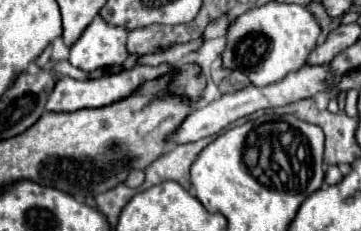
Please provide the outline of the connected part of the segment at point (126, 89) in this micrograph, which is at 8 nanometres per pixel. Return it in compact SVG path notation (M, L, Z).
M160 65L160 67L132 67L128 71L120 71L116 75L106 75L106 77L100 77L100 79L88 79L88 81L76 81L72 77L66 77L66 75L60 75L56 79L56 85L46 101L46 109L48 111L78 111L78 109L84 109L84 107L104 107L104 105L110 105L114 101L120 101L124 97L128 97L130 93L134 93L138 89L138 85L146 79L154 79L162 73L168 71L170 65Z

